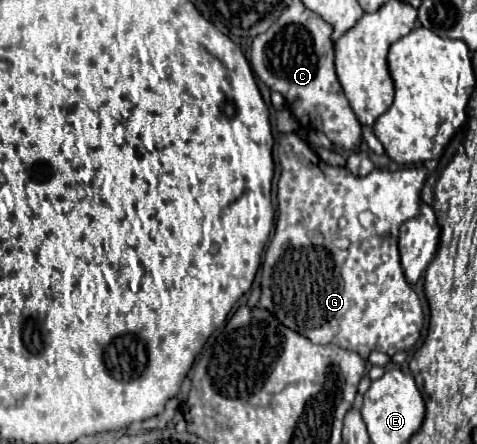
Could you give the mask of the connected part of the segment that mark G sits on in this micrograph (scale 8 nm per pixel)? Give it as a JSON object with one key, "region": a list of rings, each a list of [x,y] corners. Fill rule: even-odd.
{"region":[[[295,133],[279,137],[279,163],[279,219],[263,261],[259,307],[275,315],[281,325],[305,335],[313,343],[335,343],[359,353],[363,359],[367,359],[371,351],[381,351],[391,357],[399,351],[413,349],[421,335],[423,311],[419,297],[401,271],[397,235],[401,223],[419,213],[421,187],[427,171],[423,167],[401,169],[395,173],[373,169],[367,177],[353,177],[345,167],[325,165]],[[363,211],[371,211],[375,215],[375,225],[369,229],[359,221]],[[339,217],[347,217],[347,227],[337,233]],[[337,237],[347,237],[351,241],[349,247],[339,249],[333,243]]]}

